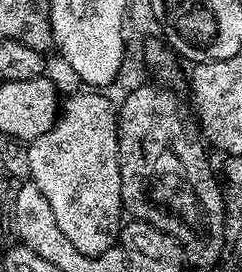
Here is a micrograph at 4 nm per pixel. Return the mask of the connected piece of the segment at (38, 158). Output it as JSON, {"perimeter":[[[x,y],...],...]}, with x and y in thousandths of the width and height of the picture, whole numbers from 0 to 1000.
{"perimeter":[[[331,331],[347,338],[314,338],[281,371],[260,371],[256,393],[244,401],[240,438],[227,467],[215,467],[198,489],[174,493],[153,515],[116,529],[116,563],[124,566],[124,662],[128,673],[157,684],[157,699],[174,699],[174,713],[190,728],[190,743],[207,743],[207,772],[223,772],[223,816],[240,816],[240,846],[256,846],[256,860],[273,860],[273,875],[289,875],[302,904],[339,934],[360,941],[401,941],[467,908],[483,893],[488,857],[504,835],[504,754],[496,746],[496,555],[488,551],[488,493],[479,489],[479,460],[488,452],[488,412],[455,371],[397,331]]]}

